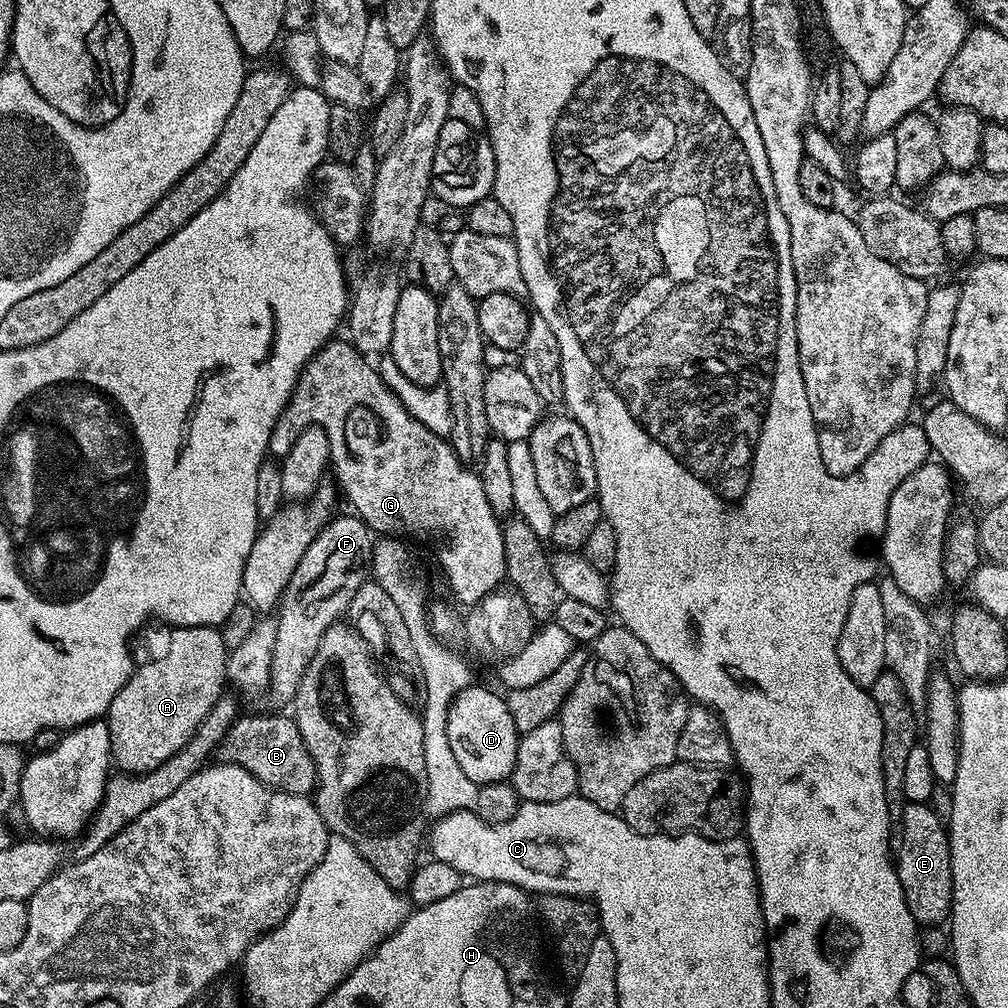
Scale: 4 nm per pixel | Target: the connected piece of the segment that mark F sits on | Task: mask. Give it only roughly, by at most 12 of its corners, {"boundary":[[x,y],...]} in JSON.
{"boundary":[[337,515],[278,605],[270,696],[310,658],[369,579],[374,533]]}

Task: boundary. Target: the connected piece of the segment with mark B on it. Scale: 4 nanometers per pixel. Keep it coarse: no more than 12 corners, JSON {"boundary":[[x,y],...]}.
{"boundary":[[241,715],[223,763],[311,797],[316,767],[291,715]]}

